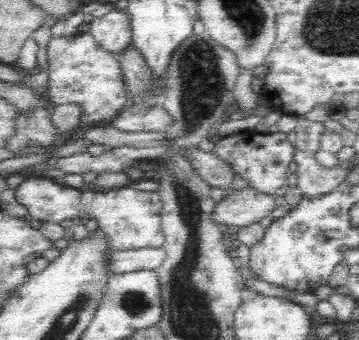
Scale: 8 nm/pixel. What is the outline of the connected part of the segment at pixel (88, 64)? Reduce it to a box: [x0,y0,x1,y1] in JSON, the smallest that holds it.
[47,32,130,128]

